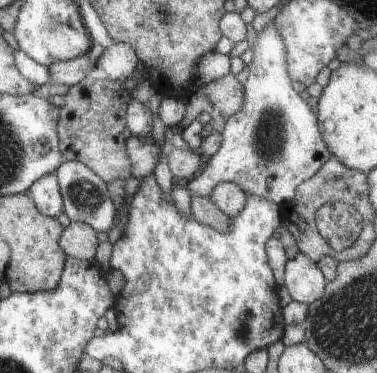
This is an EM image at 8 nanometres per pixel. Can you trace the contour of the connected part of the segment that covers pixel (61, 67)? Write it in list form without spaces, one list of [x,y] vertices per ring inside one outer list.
[[[81,55],[77,59],[55,62],[49,66],[49,83],[61,83],[71,87],[88,74],[97,74],[95,61],[89,55]]]

